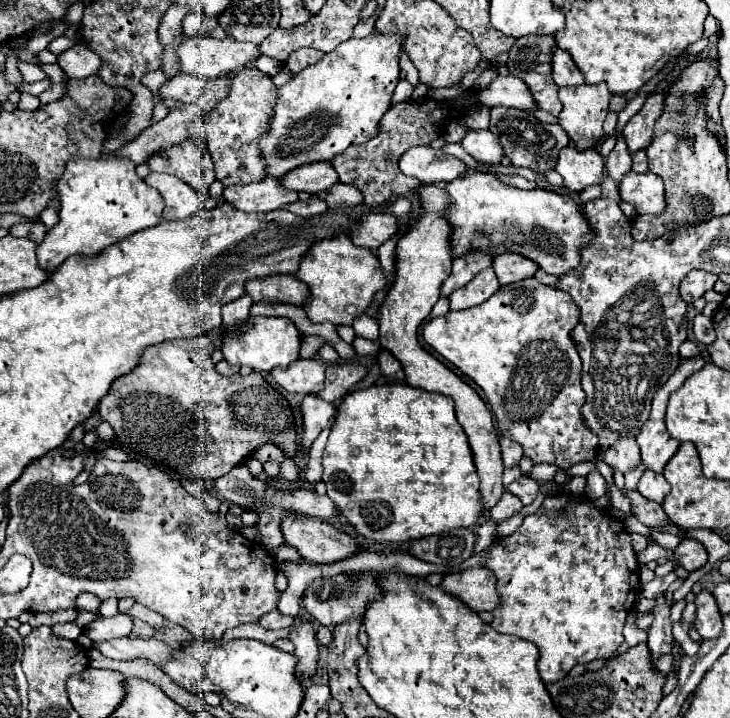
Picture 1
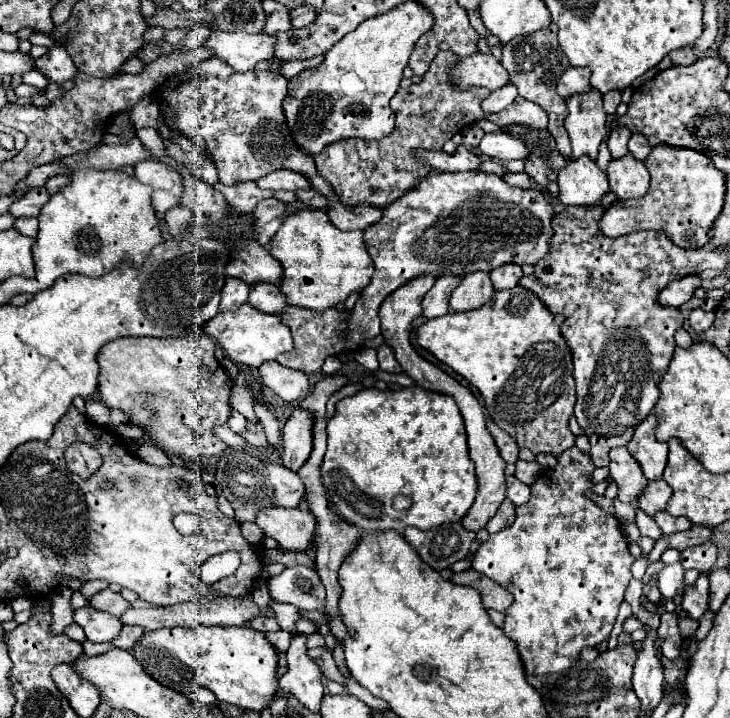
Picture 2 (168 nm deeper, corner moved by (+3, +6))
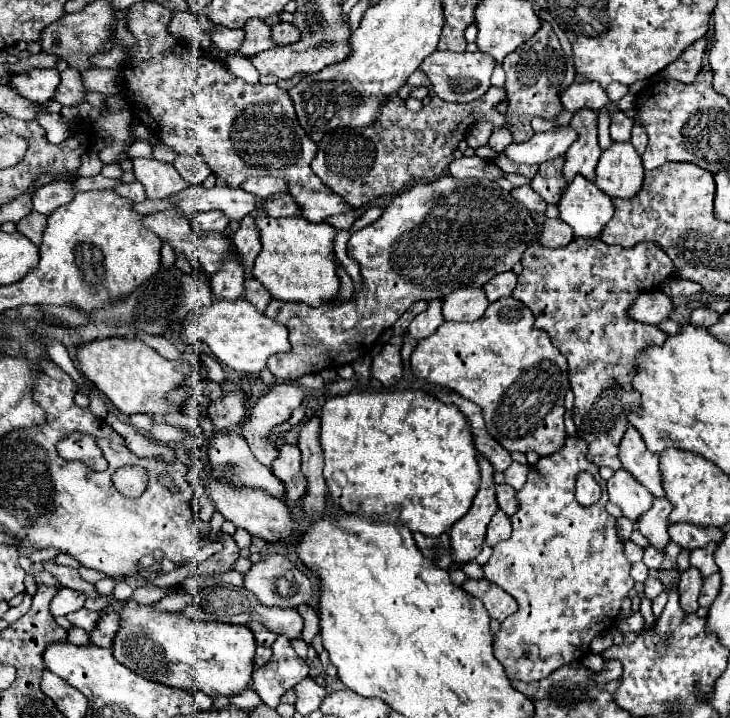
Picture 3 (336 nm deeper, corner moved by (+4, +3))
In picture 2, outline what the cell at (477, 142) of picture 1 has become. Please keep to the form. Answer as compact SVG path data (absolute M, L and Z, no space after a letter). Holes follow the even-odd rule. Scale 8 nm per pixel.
M504 132L484 134L484 138L480 142L480 150L482 150L482 154L488 154L488 156L500 158L500 160L526 160L530 154L530 150L526 148L526 144L520 138L514 138Z

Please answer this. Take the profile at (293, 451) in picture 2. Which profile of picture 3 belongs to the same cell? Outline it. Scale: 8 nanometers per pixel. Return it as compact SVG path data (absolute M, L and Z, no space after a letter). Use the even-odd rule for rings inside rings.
M281 445L279 447L279 457L271 465L273 473L285 483L287 489L287 503L293 505L299 497L305 495L307 481L305 475L301 473L301 451L297 445Z

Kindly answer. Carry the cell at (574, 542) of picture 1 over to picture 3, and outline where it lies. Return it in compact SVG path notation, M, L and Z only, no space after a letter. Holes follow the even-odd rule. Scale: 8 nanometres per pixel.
M567 437L565 439L565 445L561 451L549 455L549 457L541 457L537 465L531 465L531 471L529 471L529 479L525 483L525 487L517 493L517 499L519 499L519 511L511 517L511 523L513 523L513 535L511 539L507 541L501 541L497 543L497 547L493 547L493 555L489 557L489 561L483 565L483 571L485 571L485 579L489 579L491 583L499 585L503 591L507 591L509 595L513 595L513 599L519 603L519 609L517 613L513 613L509 619L505 619L501 623L501 631L495 633L495 657L505 665L507 669L507 677L513 681L539 681L539 679L545 679L549 677L557 667L561 665L567 665L567 663L573 663L573 661L579 661L585 657L585 653L589 653L589 643L603 631L611 629L619 611L621 611L621 601L627 597L627 593L633 589L635 581L631 579L629 571L631 571L631 563L627 561L627 557L623 555L623 543L621 539L617 537L617 531L615 531L615 517L611 517L607 511L605 511L605 503L607 503L607 485L605 485L605 479L599 477L599 467L593 467L593 463L589 463L587 459L587 443L583 439L573 439L573 437ZM577 473L591 473L595 477L595 481L601 485L601 499L599 503L591 505L591 507L583 507L575 501L573 497L573 491L575 491L575 477Z

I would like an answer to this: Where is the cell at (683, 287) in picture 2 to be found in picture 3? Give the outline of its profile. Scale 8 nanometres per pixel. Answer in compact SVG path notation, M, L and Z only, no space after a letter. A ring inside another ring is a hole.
M645 291L629 309L629 315L637 321L659 325L673 311L673 301L663 291Z

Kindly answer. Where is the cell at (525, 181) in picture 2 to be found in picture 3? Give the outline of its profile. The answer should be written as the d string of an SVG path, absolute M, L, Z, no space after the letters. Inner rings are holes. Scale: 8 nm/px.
M523 185L523 187L515 187L513 191L511 191L511 195L519 201L519 203L523 203L523 205L527 205L531 211L543 211L545 209L545 201L529 187L529 185ZM535 203L541 203L541 207L537 207Z

